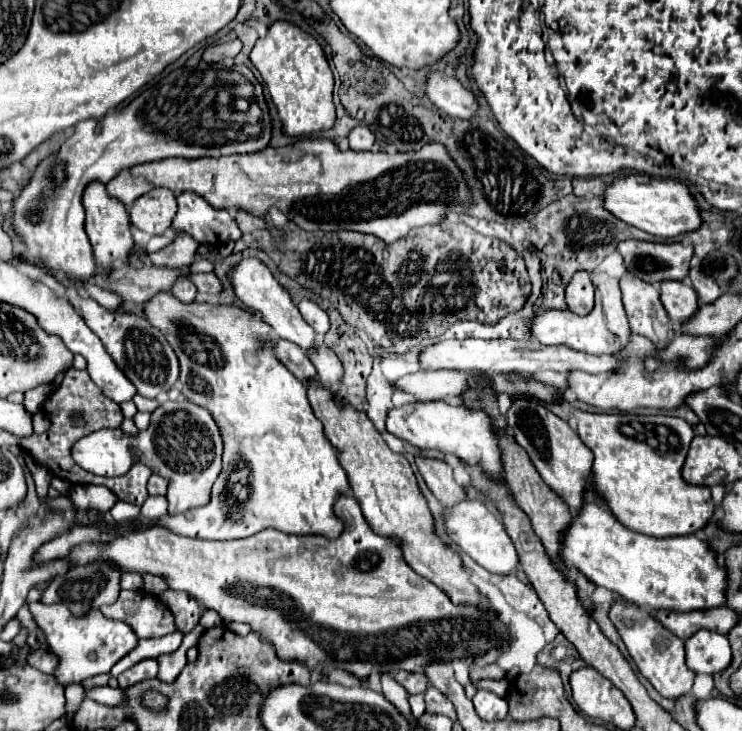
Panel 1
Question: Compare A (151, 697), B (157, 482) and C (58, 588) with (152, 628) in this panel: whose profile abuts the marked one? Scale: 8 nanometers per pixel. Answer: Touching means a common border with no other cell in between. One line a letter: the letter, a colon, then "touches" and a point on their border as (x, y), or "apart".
A: apart
B: apart
C: touches (112, 603)

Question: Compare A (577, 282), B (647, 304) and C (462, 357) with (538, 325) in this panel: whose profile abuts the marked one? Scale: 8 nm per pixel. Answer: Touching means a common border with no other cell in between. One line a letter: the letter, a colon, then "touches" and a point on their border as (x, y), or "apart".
A: touches (593, 304)
B: touches (624, 307)
C: touches (573, 349)

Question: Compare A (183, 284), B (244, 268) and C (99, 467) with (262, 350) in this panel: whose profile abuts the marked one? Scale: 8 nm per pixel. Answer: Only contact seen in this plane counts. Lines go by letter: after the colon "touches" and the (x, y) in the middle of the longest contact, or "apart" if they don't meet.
A: touches (182, 301)
B: touches (269, 325)
C: touches (221, 456)

